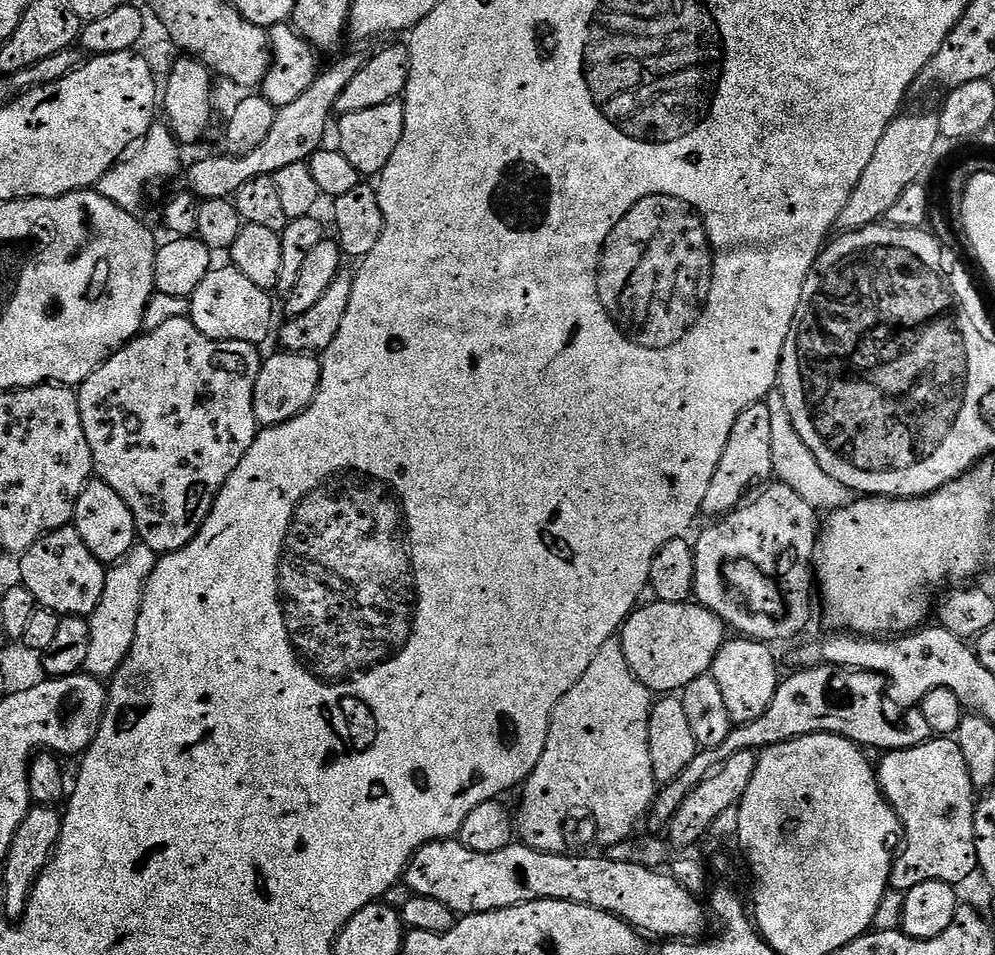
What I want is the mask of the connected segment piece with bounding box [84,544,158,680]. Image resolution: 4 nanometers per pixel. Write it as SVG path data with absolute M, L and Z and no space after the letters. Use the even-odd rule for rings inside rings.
M137 544L127 553L118 565L107 569L105 589L102 599L92 616L88 618L91 626L89 657L84 663L84 672L96 679L108 680L116 675L134 642L138 616L145 586L153 573L158 554L148 547Z

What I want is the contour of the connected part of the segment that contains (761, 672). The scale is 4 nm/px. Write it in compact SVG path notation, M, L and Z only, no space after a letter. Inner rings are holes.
M747 638L732 639L714 658L710 674L722 690L722 698L726 702L726 710L730 710L733 725L737 725L754 722L754 718L762 718L762 714L766 714L766 706L774 702L782 672L776 669L776 656L772 653L771 643Z

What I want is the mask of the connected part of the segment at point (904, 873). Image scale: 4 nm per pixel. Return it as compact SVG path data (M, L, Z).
M929 738L924 744L913 748L883 753L882 759L884 761L878 764L880 790L900 820L902 849L904 848L904 853L901 856L899 853L898 859L892 865L891 887L895 891L906 893L914 886L922 886L922 882L946 882L960 886L960 883L978 868L974 834L978 792L970 782L962 750L956 745L955 739Z

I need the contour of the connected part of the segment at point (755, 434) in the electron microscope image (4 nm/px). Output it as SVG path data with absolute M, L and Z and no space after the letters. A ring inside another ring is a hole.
M761 402L738 414L738 422L734 422L734 430L730 430L730 442L726 442L726 450L722 450L722 462L718 462L718 470L714 470L714 478L710 478L710 490L706 490L703 515L712 516L708 518L719 518L736 511L745 503L744 495L747 492L755 493L772 479L770 410L767 403Z

